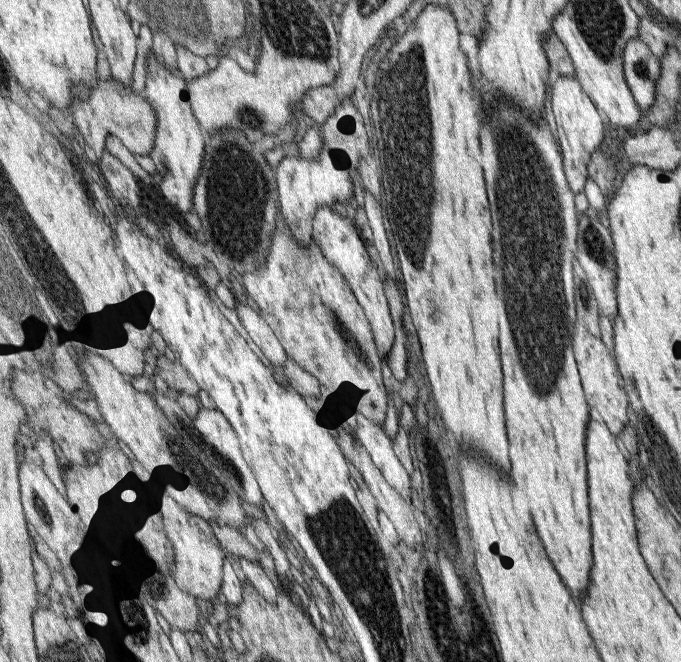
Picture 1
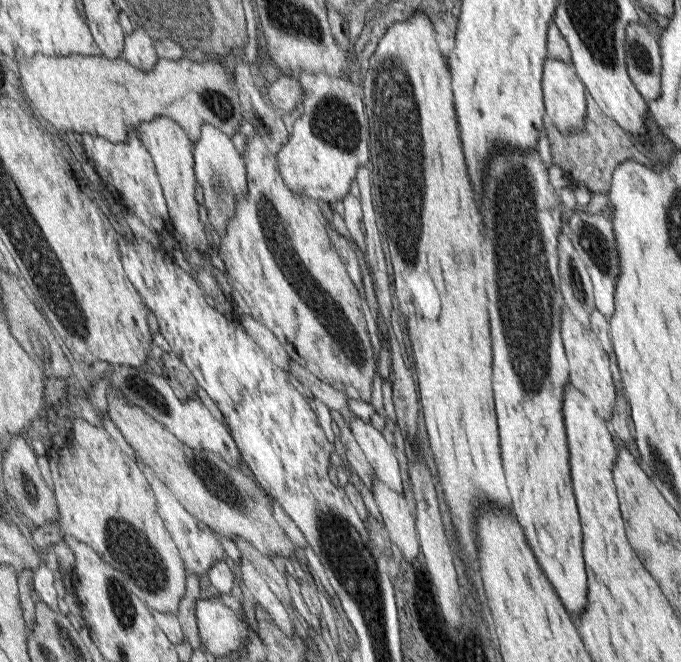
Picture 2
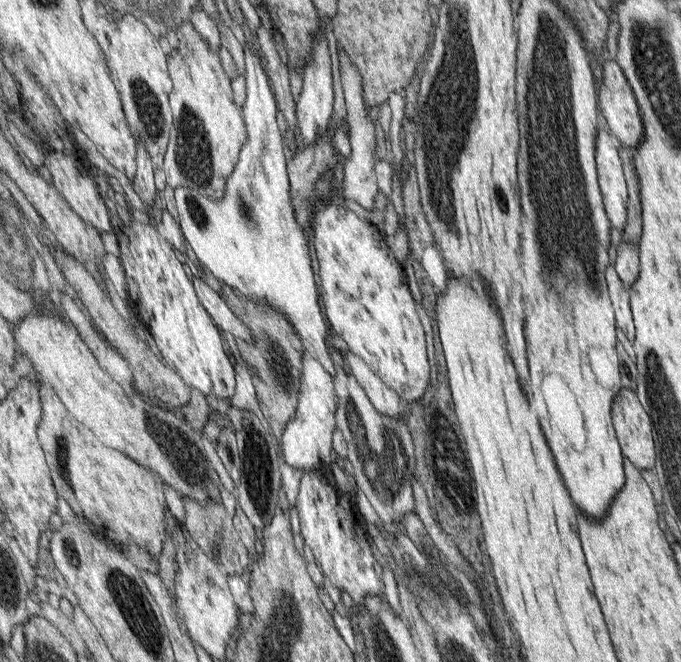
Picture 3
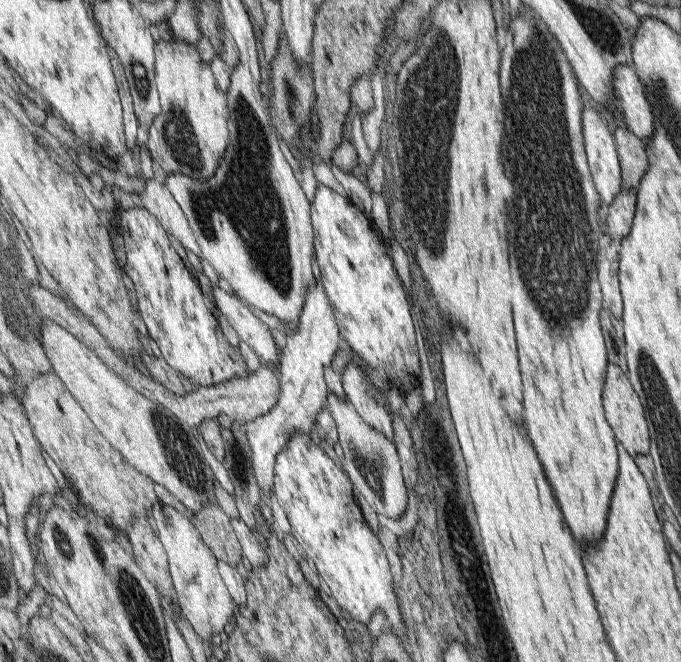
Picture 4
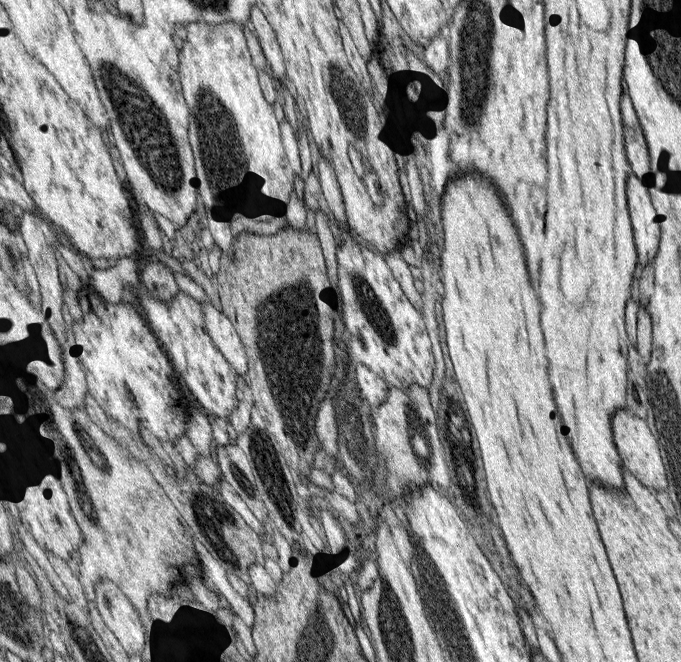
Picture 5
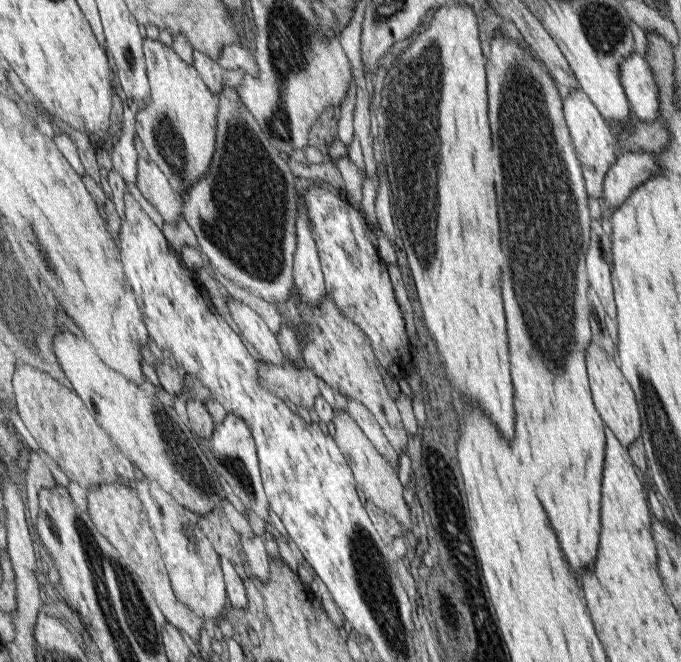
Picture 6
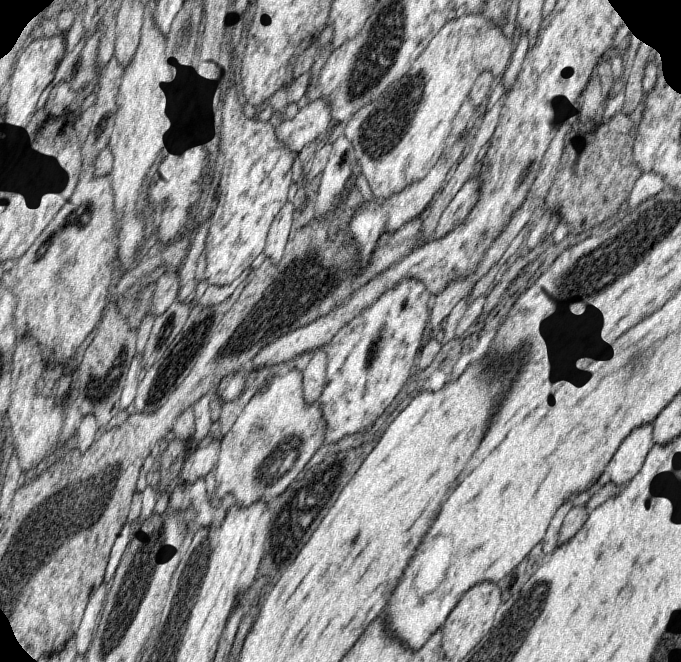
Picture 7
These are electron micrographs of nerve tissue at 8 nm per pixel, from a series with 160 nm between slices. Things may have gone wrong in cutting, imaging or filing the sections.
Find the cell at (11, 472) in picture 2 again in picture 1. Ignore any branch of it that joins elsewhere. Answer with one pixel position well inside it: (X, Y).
(142, 657)

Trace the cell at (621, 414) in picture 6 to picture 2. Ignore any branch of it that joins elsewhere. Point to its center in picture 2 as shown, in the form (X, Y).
(589, 368)

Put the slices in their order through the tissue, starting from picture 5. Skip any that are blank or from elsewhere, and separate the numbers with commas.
5, 7, 3, 4, 6, 1, 2

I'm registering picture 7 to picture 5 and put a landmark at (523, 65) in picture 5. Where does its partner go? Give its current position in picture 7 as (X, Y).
(661, 298)

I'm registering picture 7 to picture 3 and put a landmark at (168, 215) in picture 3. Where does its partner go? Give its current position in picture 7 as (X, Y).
(319, 129)

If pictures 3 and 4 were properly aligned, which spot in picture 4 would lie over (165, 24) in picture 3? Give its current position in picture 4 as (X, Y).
(164, 13)

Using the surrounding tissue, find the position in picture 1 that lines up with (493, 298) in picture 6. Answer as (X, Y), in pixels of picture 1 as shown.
(493, 298)

